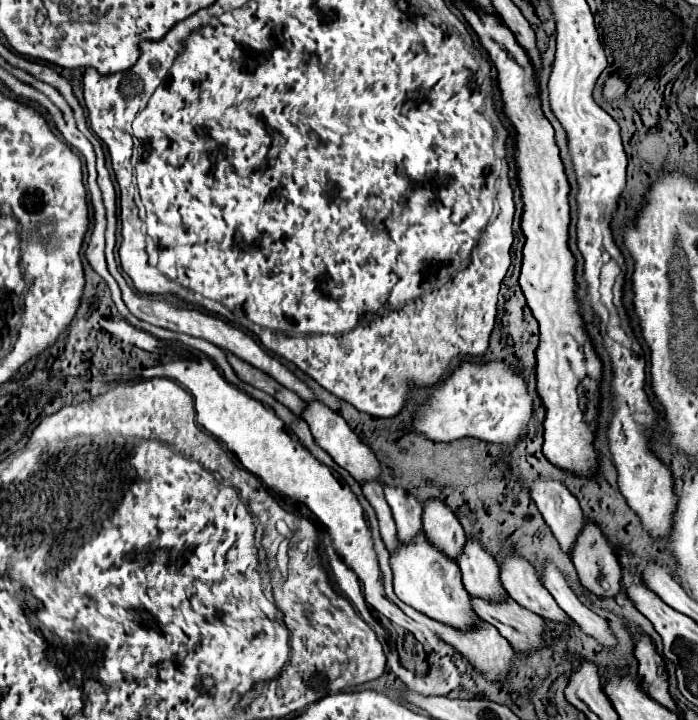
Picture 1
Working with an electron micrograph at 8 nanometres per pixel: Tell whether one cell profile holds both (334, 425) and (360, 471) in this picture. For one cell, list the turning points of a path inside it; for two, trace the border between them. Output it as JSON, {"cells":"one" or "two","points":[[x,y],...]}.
{"cells":"one","points":[[353,447]]}

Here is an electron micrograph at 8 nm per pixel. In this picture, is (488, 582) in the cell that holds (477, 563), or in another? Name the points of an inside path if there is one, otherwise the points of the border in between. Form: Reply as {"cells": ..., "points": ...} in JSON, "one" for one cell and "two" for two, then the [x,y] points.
{"cells":"one","points":[[481,573]]}

